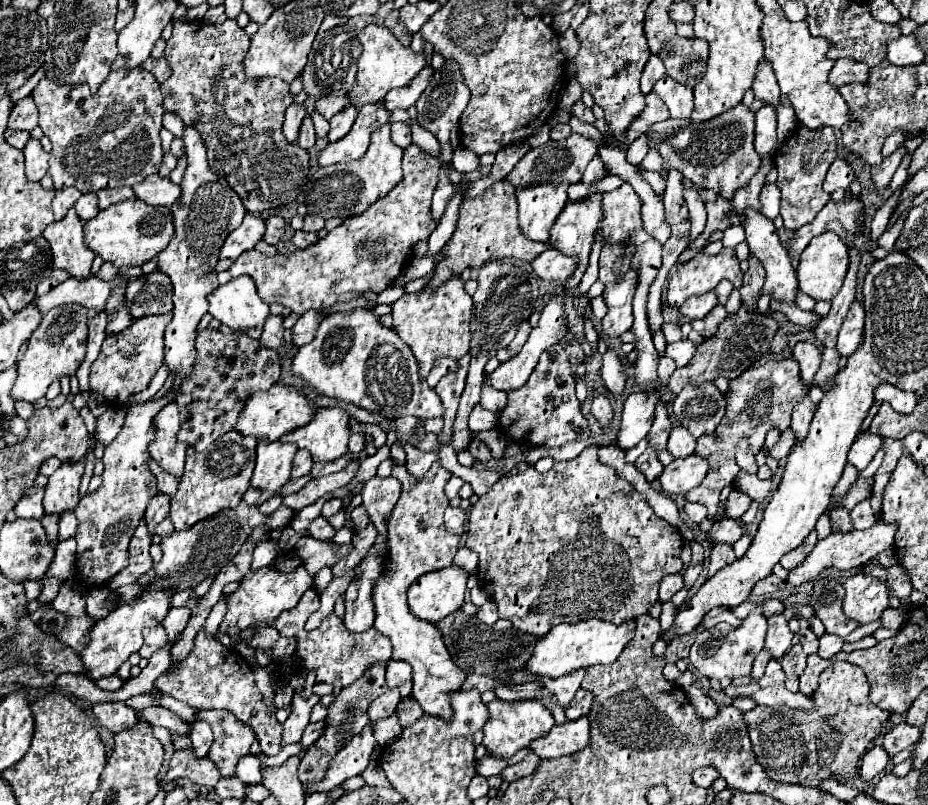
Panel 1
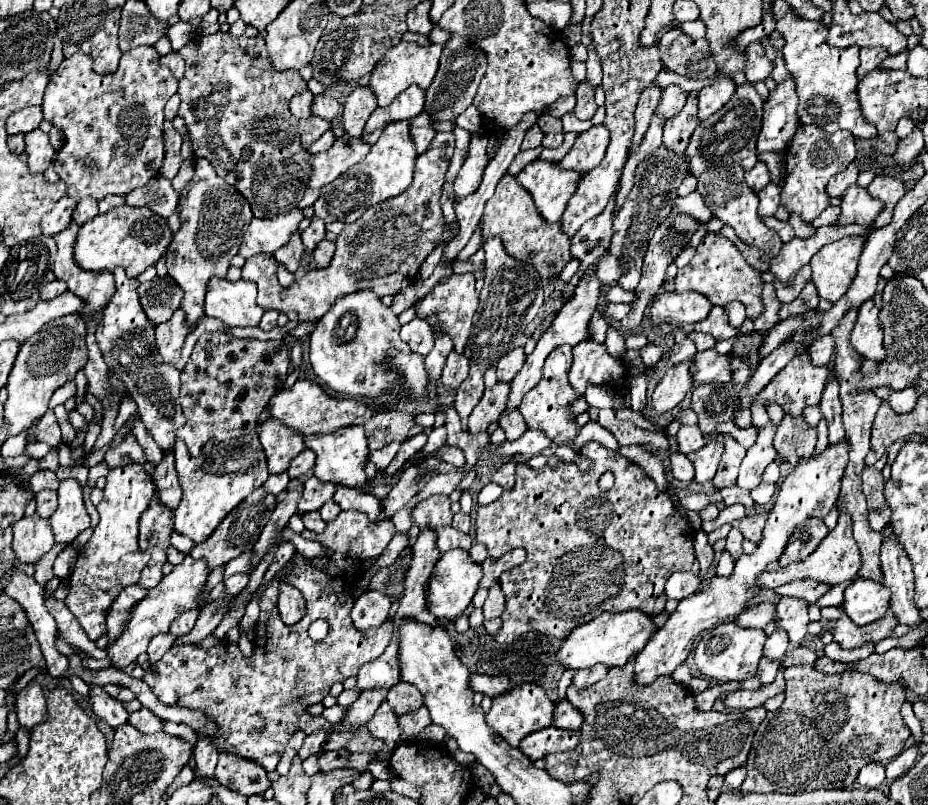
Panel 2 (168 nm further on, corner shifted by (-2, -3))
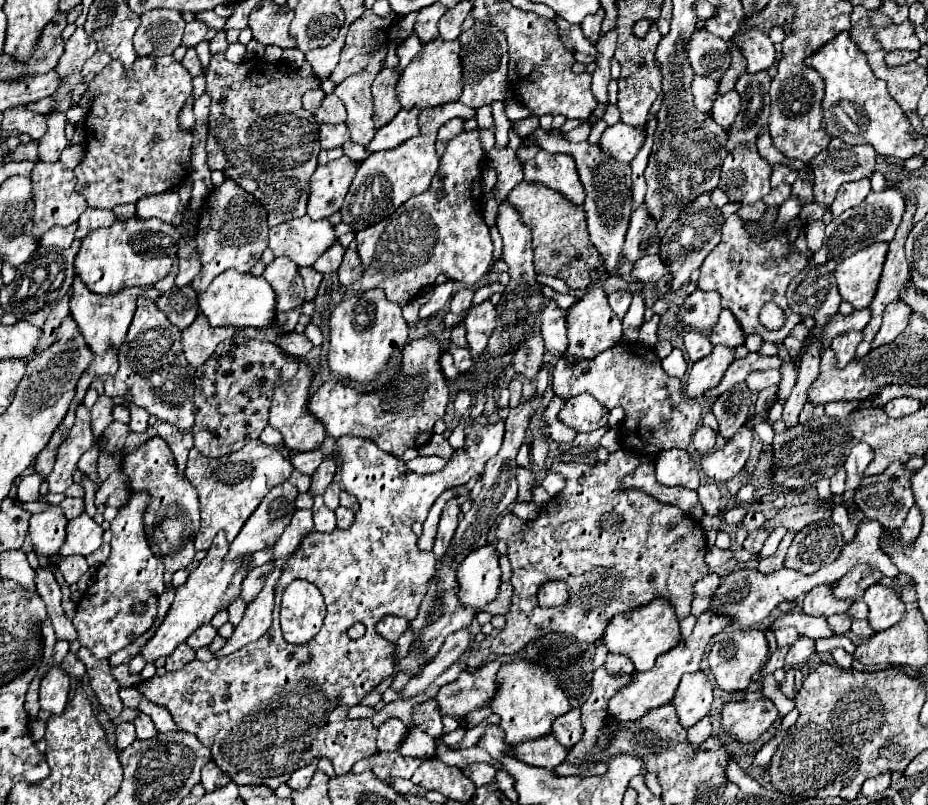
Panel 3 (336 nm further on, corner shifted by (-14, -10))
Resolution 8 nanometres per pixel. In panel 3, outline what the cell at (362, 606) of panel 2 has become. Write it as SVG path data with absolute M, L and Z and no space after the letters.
M394 615L382 617L382 619L378 621L378 625L376 625L376 631L378 631L384 639L388 639L388 641L392 641L392 643L396 643L398 637L400 637L406 629L408 629L408 619L406 619L406 617L394 617Z

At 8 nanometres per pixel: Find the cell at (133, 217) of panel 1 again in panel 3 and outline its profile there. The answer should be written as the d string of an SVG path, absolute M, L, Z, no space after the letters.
M130 217L126 221L116 221L112 227L96 229L88 233L76 255L74 267L82 283L98 295L114 295L126 287L150 287L174 265L178 255L180 231L160 219L138 219Z

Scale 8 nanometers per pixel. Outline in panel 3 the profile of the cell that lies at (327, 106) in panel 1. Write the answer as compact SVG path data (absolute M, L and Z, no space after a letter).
M334 93L326 95L322 105L316 109L314 117L318 123L344 123L346 121L344 103Z

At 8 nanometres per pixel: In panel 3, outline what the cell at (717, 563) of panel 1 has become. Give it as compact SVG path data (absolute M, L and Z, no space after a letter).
M756 529L756 531L752 531L752 533L748 535L748 539L742 543L742 545L744 545L744 549L754 551L754 553L760 553L762 543L768 539L768 535L770 535L770 533L772 533L770 529Z

